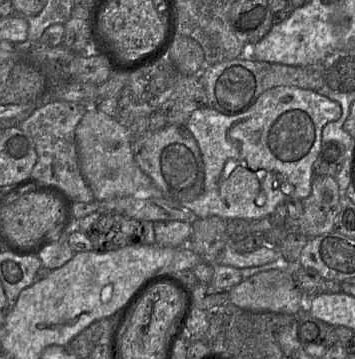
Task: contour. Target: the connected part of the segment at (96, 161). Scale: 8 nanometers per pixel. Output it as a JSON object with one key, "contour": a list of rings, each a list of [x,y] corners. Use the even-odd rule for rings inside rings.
{"contour":[[[87,109],[75,128],[75,142],[79,168],[94,198],[100,203],[110,203],[117,198],[163,198],[163,193],[151,178],[137,165],[130,142],[129,128],[116,118],[98,109]]]}

